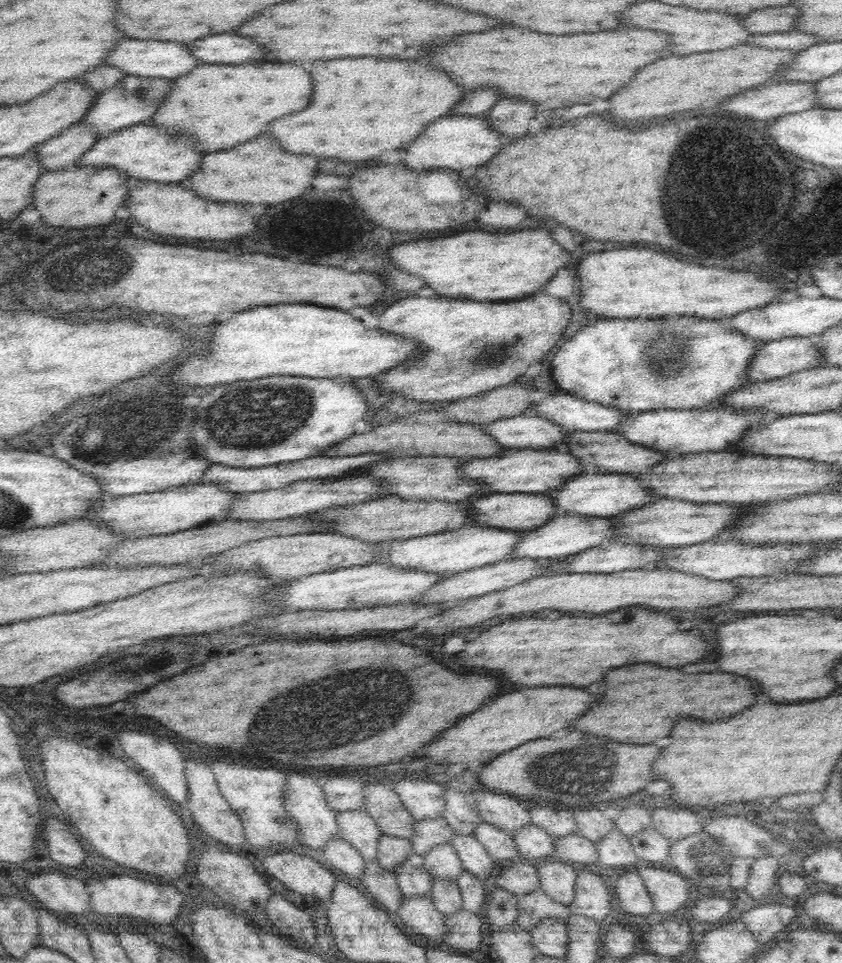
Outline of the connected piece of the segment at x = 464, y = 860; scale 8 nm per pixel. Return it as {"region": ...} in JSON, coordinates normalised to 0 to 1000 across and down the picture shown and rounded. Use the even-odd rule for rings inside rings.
{"region":[[[538,866],[536,879],[546,891],[546,896],[555,906],[568,910],[574,915],[582,913],[587,893],[561,867]]]}

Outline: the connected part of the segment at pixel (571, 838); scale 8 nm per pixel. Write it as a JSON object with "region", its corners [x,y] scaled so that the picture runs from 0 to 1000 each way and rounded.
{"region":[[[681,864],[669,869],[656,869],[656,875],[660,881],[657,894],[711,903],[708,876],[689,865]]]}

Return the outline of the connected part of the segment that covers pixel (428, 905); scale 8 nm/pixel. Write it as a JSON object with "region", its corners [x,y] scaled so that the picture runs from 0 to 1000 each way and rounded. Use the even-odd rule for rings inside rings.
{"region":[[[476,930],[471,945],[475,957],[492,970],[501,970],[520,980],[529,969],[527,950],[514,940],[511,931]]]}

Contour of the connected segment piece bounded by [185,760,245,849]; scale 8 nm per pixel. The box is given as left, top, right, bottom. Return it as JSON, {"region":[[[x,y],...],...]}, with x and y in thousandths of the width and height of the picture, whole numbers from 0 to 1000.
{"region":[[[223,789],[220,793],[221,814],[222,814],[222,833],[221,837],[228,843],[230,854],[238,858],[238,867],[252,874],[280,882],[280,879],[287,879],[290,874],[290,863],[285,850],[267,832],[260,816],[257,816],[258,810],[254,810],[254,804],[247,793],[238,789]]]}

